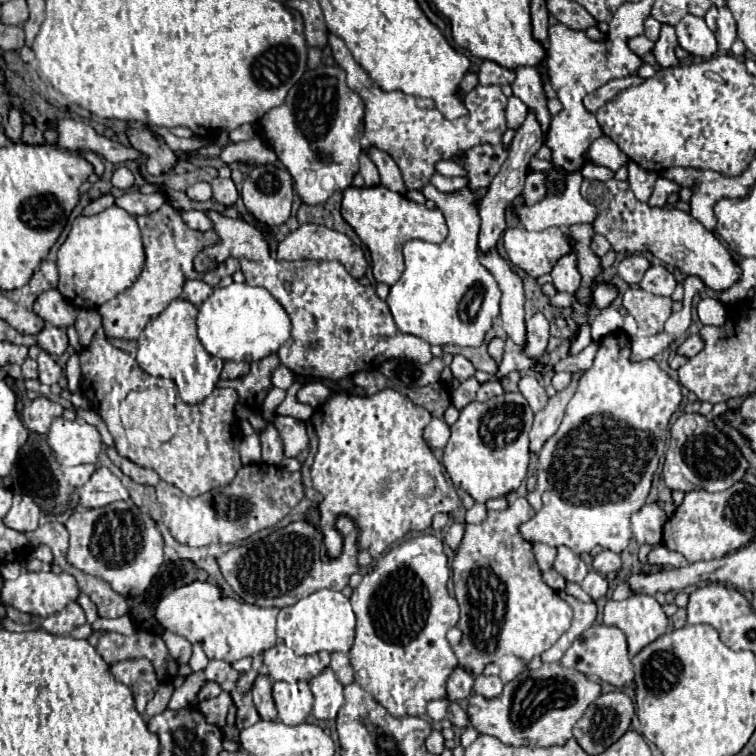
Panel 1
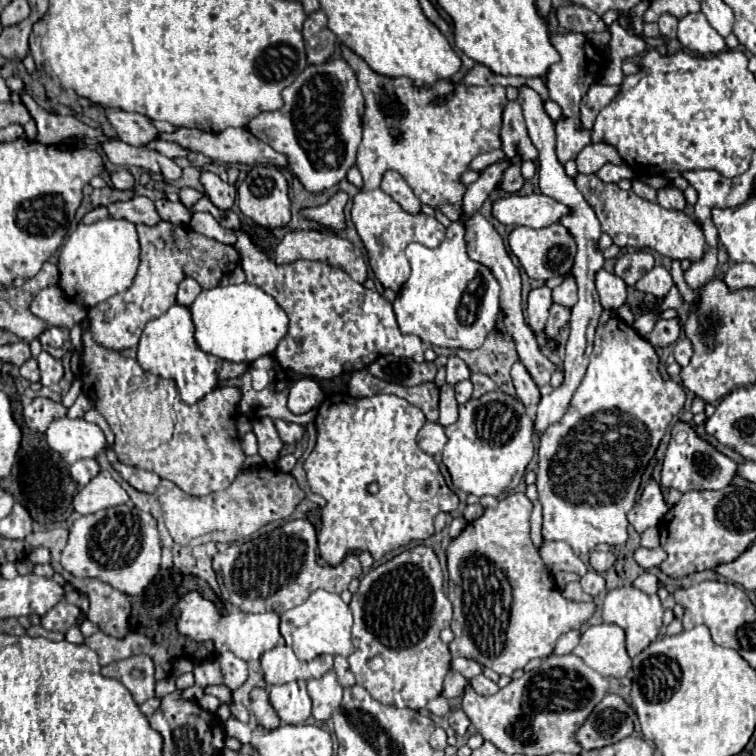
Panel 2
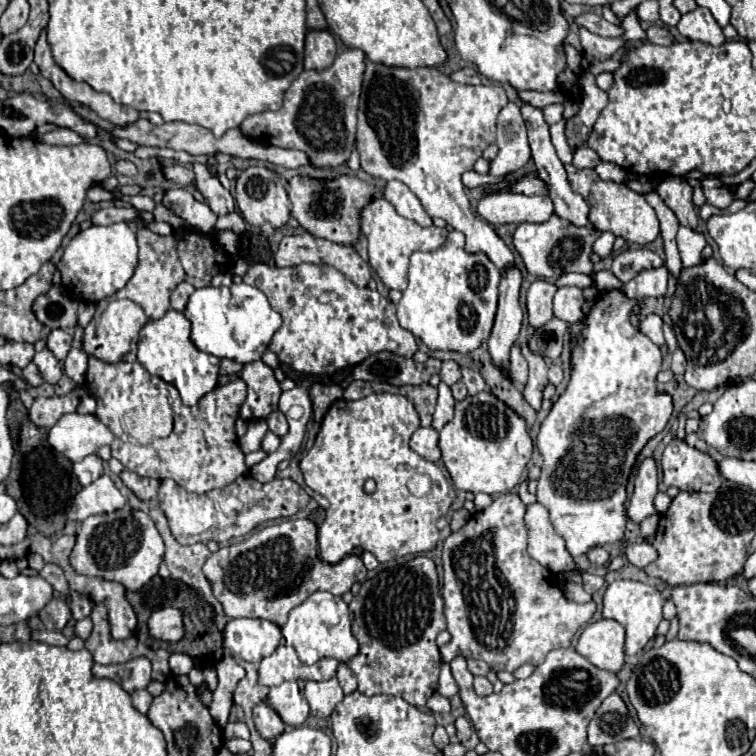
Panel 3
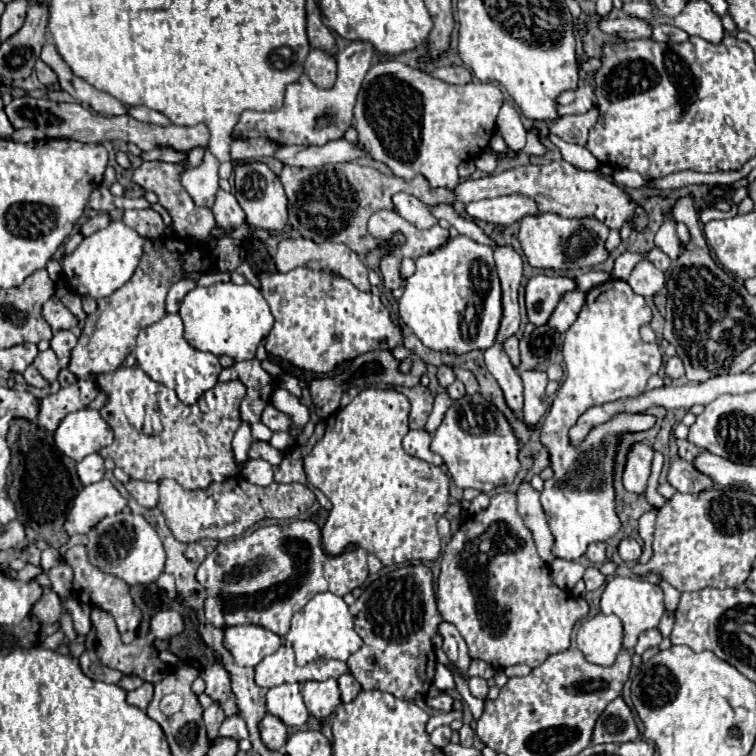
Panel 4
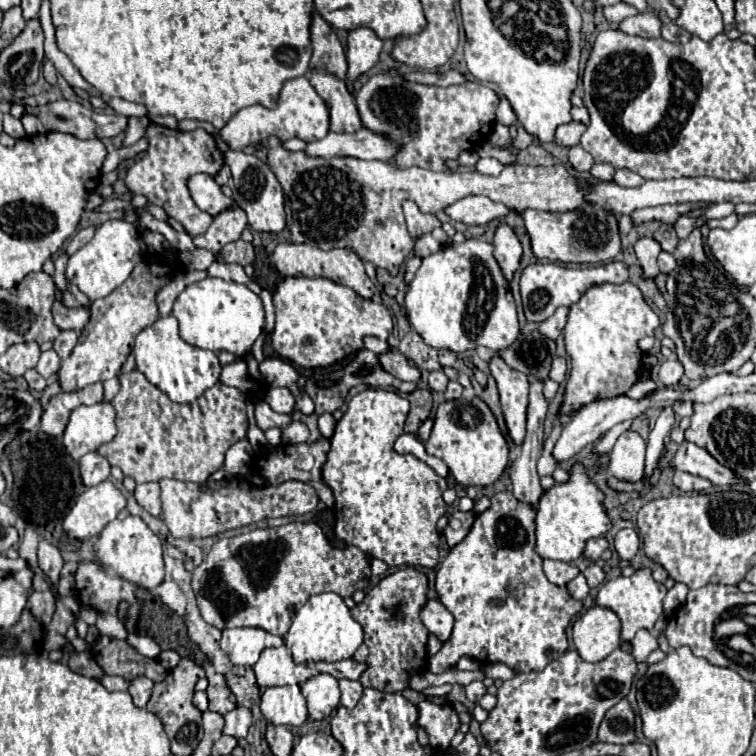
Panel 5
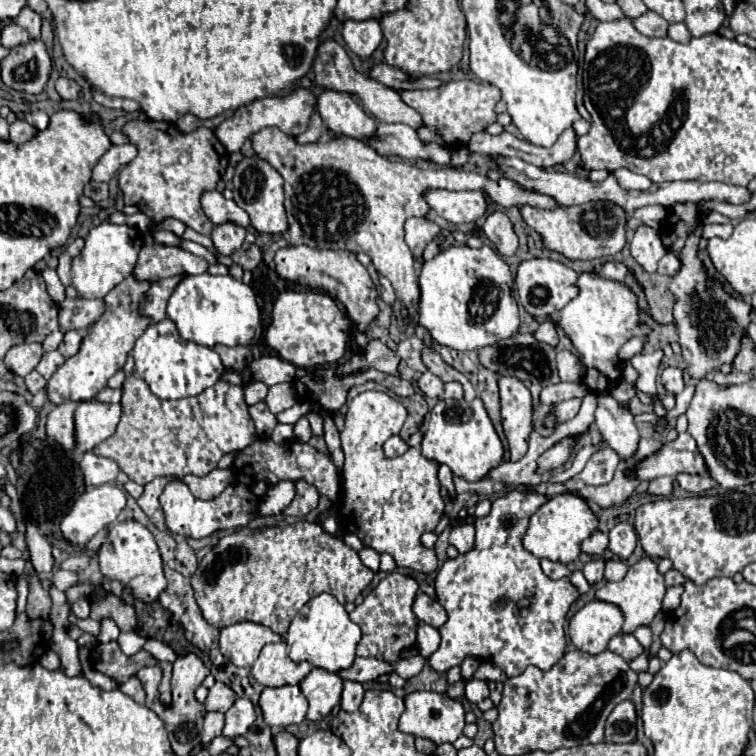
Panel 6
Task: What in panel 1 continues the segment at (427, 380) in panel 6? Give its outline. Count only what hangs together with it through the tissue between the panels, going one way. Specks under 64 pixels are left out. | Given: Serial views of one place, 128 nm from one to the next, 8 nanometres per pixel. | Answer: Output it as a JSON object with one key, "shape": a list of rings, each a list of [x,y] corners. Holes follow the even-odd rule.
{"shape":[[[454,356],[450,368],[452,368],[452,376],[456,380],[460,380],[460,382],[466,380],[466,378],[470,378],[470,376],[474,376],[474,372],[476,372],[474,366],[472,366],[472,362],[466,360],[464,356]]]}

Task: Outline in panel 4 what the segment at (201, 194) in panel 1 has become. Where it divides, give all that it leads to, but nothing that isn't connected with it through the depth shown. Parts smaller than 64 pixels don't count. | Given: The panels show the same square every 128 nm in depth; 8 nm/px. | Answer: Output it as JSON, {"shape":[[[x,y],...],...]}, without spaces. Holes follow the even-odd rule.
{"shape":[[[192,148],[190,152],[186,152],[186,162],[180,164],[168,164],[168,162],[142,162],[140,168],[134,170],[132,182],[136,182],[138,186],[142,186],[144,190],[150,190],[158,196],[158,202],[168,210],[168,214],[174,220],[174,232],[182,238],[194,238],[194,240],[206,240],[214,228],[214,216],[210,208],[200,208],[194,204],[194,200],[190,198],[190,194],[182,188],[180,184],[180,176],[184,174],[184,170],[194,168],[202,162],[204,158],[204,148]]]}

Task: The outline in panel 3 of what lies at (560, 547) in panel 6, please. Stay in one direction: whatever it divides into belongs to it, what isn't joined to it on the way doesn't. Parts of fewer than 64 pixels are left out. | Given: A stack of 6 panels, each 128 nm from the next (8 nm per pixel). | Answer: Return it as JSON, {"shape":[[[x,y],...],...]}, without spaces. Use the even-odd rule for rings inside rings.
{"shape":[[[610,290],[610,292],[598,292],[588,316],[584,318],[584,330],[580,332],[578,338],[572,338],[572,354],[570,354],[570,382],[566,386],[566,390],[560,394],[560,398],[554,402],[550,414],[544,418],[540,432],[538,432],[538,450],[544,456],[544,464],[542,464],[542,476],[538,480],[538,502],[542,506],[548,508],[550,512],[550,520],[554,530],[566,540],[566,550],[576,558],[580,554],[586,554],[590,548],[594,546],[602,546],[602,544],[614,544],[620,542],[624,538],[624,528],[626,528],[626,514],[624,514],[624,502],[626,502],[626,480],[630,474],[632,464],[636,462],[638,452],[644,448],[644,444],[656,436],[658,432],[664,430],[666,422],[670,420],[672,414],[672,398],[668,394],[658,394],[656,392],[656,374],[660,372],[662,366],[662,352],[660,348],[648,338],[644,336],[640,330],[636,330],[630,322],[630,312],[632,308],[638,304],[638,300],[628,298],[622,290]]]}

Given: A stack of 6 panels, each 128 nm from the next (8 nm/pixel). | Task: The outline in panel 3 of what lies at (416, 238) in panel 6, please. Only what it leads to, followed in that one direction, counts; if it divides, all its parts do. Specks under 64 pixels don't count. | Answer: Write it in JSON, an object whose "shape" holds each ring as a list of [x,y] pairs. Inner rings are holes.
{"shape":[[[390,180],[384,190],[384,198],[396,208],[396,212],[420,226],[432,226],[432,218],[422,208],[420,200],[410,192],[410,188],[398,180]]]}

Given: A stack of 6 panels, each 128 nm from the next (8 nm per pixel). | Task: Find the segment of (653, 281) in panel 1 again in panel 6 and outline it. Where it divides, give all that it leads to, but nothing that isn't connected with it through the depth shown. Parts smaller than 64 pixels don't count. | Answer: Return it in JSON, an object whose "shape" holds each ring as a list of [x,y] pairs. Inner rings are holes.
{"shape":[[[638,226],[630,242],[630,252],[646,272],[656,272],[658,260],[666,254],[666,248],[662,246],[662,240],[654,228]]]}

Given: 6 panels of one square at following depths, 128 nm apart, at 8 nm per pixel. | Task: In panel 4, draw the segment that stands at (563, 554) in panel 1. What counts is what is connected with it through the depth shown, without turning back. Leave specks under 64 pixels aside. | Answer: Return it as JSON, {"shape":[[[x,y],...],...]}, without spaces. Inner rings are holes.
{"shape":[[[522,482],[516,490],[516,500],[518,500],[518,512],[524,518],[524,524],[532,530],[536,550],[540,558],[550,564],[554,560],[552,556],[552,532],[546,524],[544,510],[540,506],[540,492],[530,486],[530,482]]]}

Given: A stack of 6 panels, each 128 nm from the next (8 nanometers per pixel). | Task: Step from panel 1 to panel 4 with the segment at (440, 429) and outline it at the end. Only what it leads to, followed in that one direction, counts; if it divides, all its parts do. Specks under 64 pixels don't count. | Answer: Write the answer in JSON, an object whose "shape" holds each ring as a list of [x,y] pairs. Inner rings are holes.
{"shape":[[[410,430],[404,440],[402,440],[402,448],[410,454],[416,456],[424,462],[430,462],[434,466],[442,466],[442,458],[438,454],[434,454],[430,450],[430,434],[426,430]]]}

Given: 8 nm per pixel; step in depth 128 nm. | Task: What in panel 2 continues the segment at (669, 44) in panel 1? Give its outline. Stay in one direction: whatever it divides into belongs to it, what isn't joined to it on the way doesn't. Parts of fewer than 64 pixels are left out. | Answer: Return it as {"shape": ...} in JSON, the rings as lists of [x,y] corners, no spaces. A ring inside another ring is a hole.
{"shape":[[[662,14],[658,18],[658,26],[660,26],[660,32],[664,36],[668,36],[670,39],[677,37],[678,18],[672,16],[672,14]]]}

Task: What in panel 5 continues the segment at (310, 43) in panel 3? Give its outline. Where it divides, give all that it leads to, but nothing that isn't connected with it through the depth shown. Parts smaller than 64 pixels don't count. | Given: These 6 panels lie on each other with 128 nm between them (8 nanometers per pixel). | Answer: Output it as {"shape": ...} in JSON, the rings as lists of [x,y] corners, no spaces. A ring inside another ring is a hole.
{"shape":[[[312,70],[310,84],[324,98],[330,110],[330,130],[332,132],[356,132],[360,130],[360,114],[354,96],[348,92],[346,82],[334,78],[330,72]]]}

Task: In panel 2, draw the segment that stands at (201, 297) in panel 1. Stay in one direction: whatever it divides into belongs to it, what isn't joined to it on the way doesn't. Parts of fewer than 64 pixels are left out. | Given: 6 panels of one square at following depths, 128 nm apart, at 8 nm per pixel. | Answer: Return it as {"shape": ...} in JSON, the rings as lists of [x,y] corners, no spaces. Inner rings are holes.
{"shape":[[[184,278],[182,282],[180,282],[180,286],[178,286],[178,296],[176,296],[176,302],[180,304],[180,306],[190,306],[194,300],[196,300],[196,296],[200,294],[200,284],[194,280],[194,278]]]}

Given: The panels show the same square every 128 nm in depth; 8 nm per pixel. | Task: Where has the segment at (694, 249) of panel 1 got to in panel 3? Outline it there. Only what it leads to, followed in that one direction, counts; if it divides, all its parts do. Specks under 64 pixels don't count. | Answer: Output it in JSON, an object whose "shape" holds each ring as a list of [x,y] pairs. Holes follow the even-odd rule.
{"shape":[[[564,164],[570,188],[578,192],[586,204],[590,206],[588,220],[598,228],[598,230],[608,230],[616,236],[626,238],[628,242],[636,244],[648,244],[660,234],[660,224],[656,218],[654,208],[646,202],[642,194],[632,192],[626,184],[616,184],[616,182],[604,182],[594,170],[580,170],[574,164]]]}

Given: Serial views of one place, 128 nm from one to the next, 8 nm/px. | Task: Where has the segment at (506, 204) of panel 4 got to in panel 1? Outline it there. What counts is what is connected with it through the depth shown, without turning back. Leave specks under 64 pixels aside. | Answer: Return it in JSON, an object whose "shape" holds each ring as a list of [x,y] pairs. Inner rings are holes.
{"shape":[[[580,172],[566,174],[564,194],[548,194],[534,206],[514,206],[514,214],[526,230],[546,230],[550,226],[566,228],[570,224],[592,222],[596,218],[596,208],[580,196],[582,184]]]}

